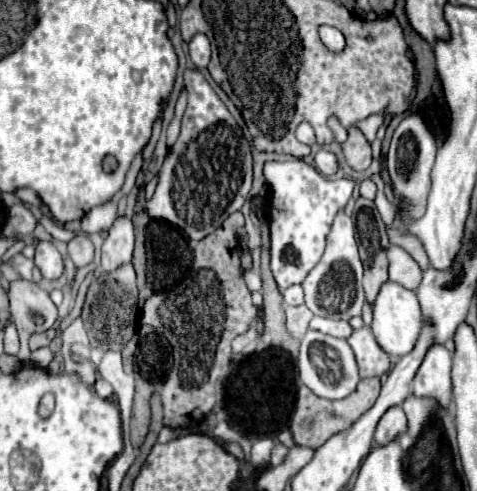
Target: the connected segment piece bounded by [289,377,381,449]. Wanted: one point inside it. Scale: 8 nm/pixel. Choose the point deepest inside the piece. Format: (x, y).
(315, 420)

